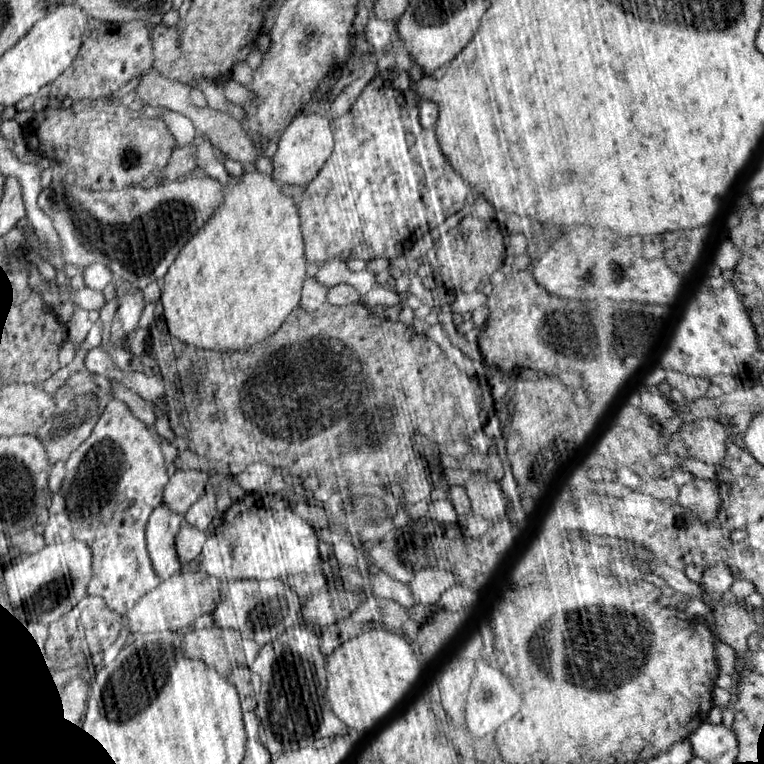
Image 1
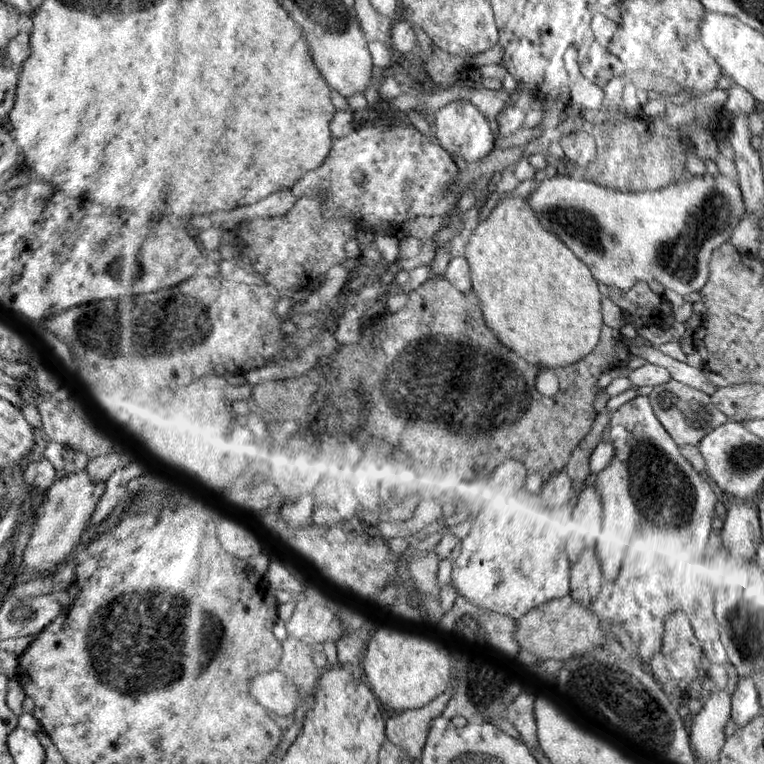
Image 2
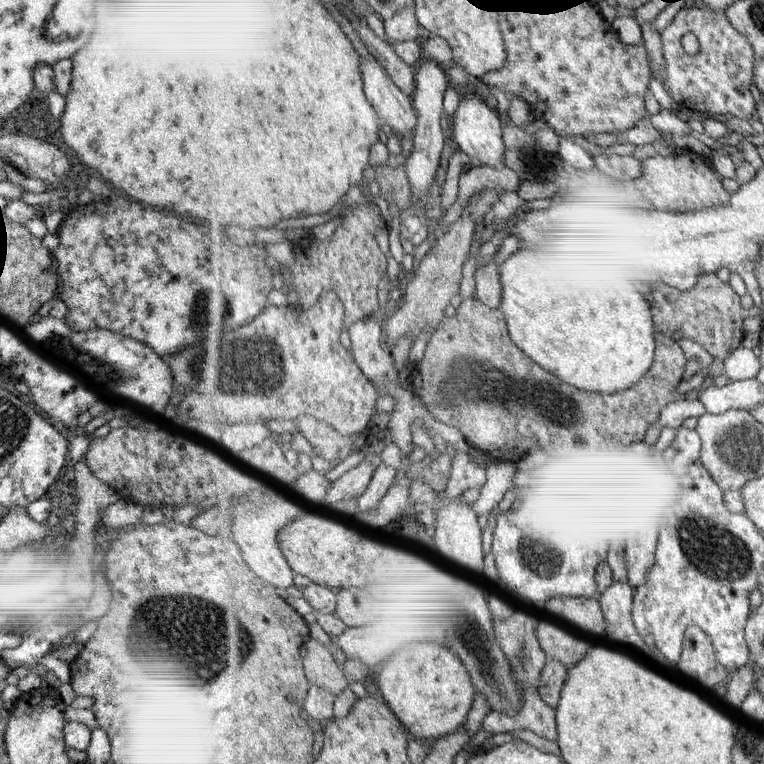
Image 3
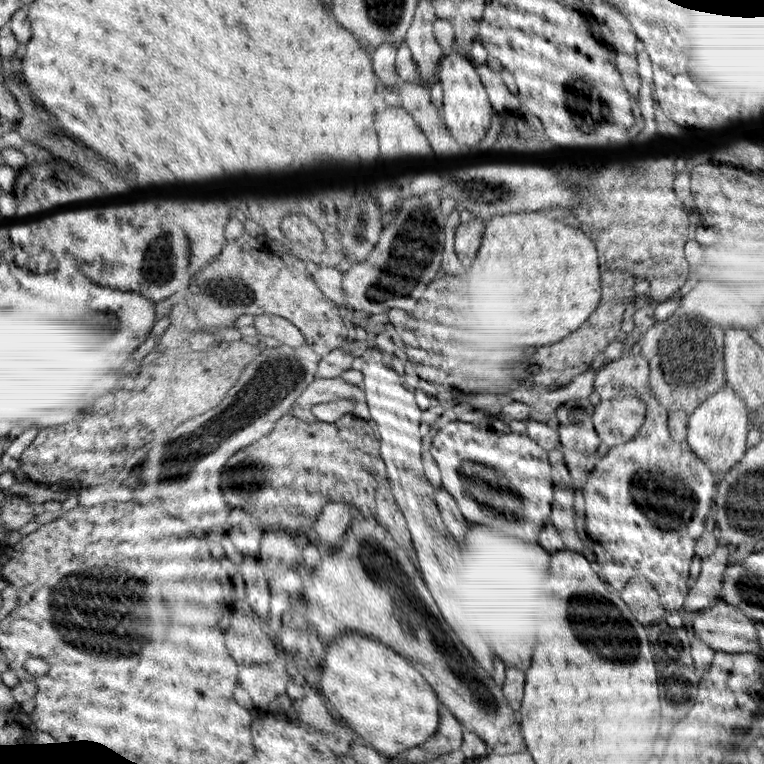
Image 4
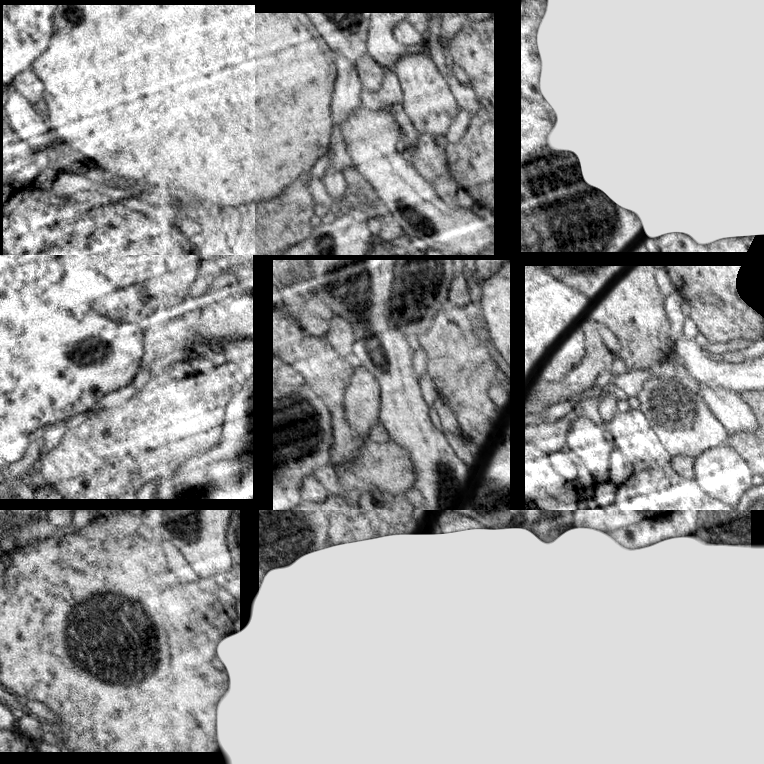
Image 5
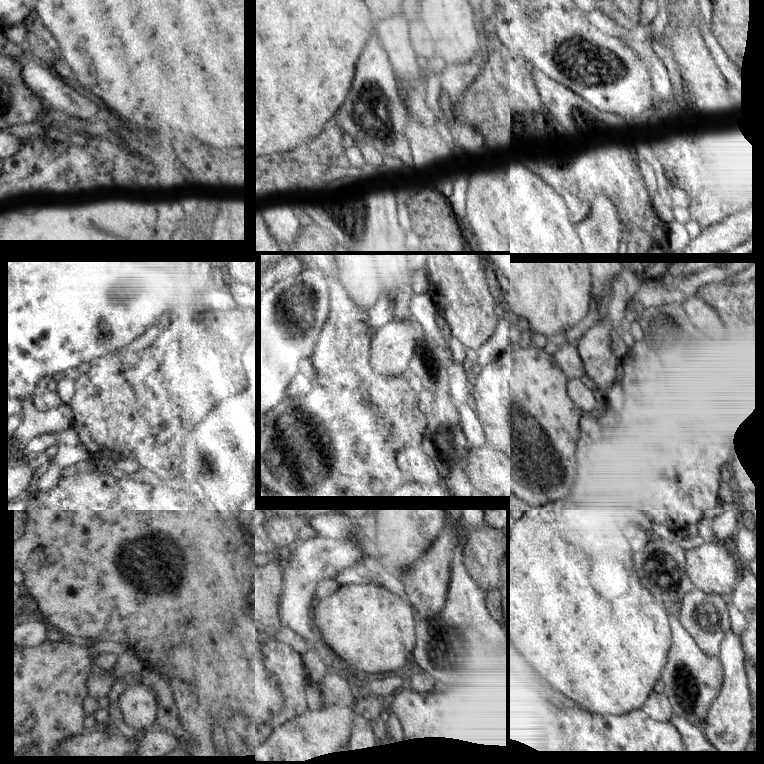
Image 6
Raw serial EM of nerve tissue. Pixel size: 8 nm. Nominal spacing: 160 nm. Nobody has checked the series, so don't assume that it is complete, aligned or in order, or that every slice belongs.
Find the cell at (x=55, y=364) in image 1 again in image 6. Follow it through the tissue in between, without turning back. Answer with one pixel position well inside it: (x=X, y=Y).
(x=698, y=147)

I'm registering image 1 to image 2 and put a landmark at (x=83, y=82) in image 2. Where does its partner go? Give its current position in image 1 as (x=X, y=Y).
(x=690, y=87)

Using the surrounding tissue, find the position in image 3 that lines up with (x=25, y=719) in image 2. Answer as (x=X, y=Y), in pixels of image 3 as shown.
(x=81, y=717)

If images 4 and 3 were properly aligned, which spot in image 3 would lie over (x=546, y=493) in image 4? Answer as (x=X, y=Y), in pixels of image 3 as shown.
(x=605, y=556)

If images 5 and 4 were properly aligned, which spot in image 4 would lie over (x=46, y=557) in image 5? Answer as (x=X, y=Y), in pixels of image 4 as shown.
(x=37, y=539)

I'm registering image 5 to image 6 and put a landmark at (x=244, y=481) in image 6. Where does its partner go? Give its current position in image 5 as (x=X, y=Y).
(x=213, y=538)

